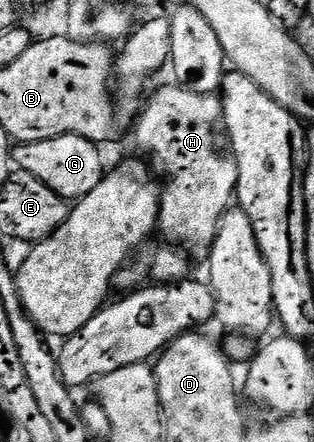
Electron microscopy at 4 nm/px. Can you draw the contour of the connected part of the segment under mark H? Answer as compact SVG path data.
M172 85L173 87L163 87L147 104L143 107L143 112L139 115L139 120L135 123L135 143L144 151L142 154L149 160L150 166L154 168L160 176L164 175L168 179L167 187L162 188L161 191L161 227L162 230L167 230L173 238L176 239L174 242L178 244L180 248L192 260L203 259L203 261L210 260L211 250L213 249L213 243L217 237L217 229L219 228L219 222L225 212L230 211L233 206L233 193L239 190L239 170L237 169L237 161L234 155L228 153L226 150L223 151L219 148L219 133L221 137L221 128L223 127L223 100L218 94L206 95L206 90L203 89L192 89L187 85Z

